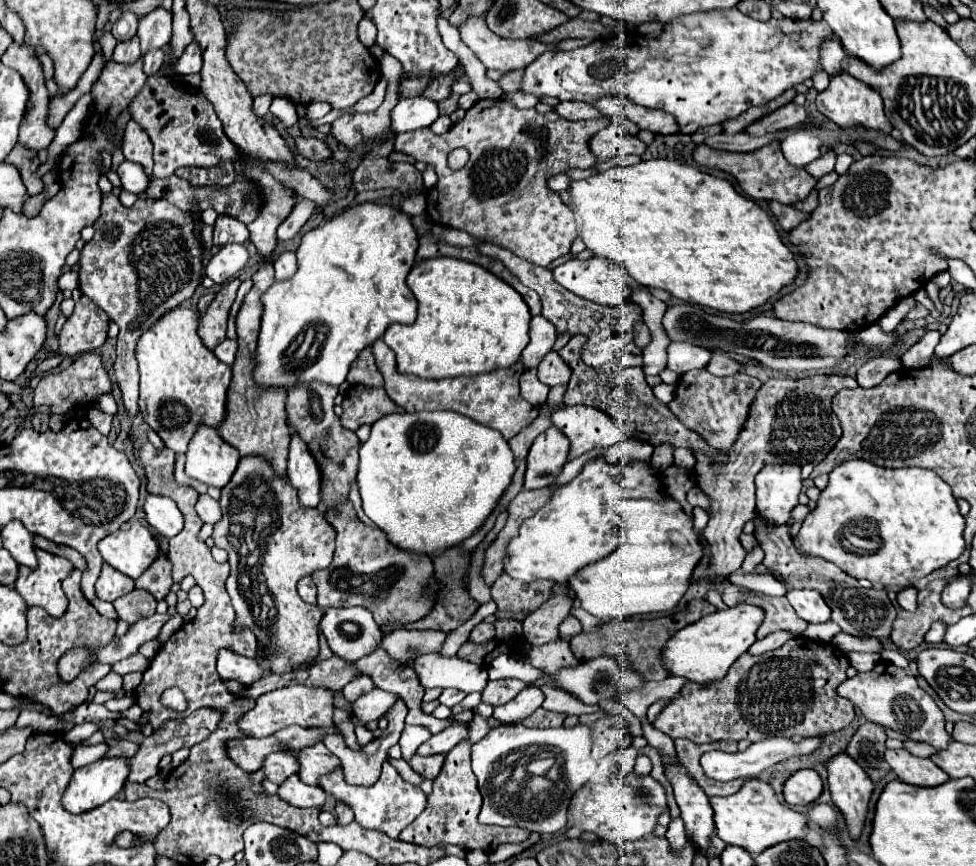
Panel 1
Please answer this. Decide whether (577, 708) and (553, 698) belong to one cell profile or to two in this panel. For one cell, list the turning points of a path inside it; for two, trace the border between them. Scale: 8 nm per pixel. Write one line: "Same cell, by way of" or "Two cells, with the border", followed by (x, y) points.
Same cell, by way of (565, 705)

